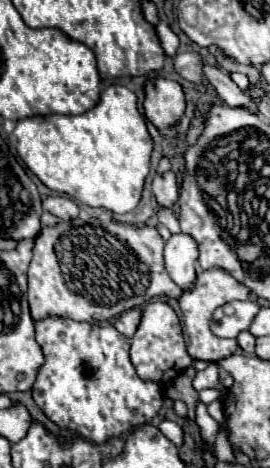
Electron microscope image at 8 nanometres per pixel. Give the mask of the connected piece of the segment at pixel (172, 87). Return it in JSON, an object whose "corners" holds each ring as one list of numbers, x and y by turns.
{"corners":[[158,76,144,84,144,92,144,114,158,130,174,126,182,118,186,102,178,82]]}

